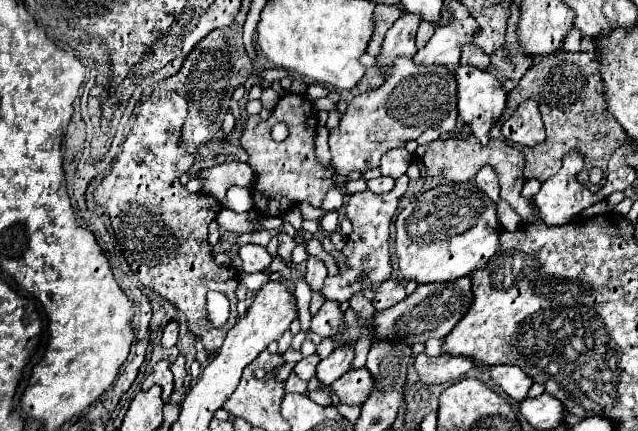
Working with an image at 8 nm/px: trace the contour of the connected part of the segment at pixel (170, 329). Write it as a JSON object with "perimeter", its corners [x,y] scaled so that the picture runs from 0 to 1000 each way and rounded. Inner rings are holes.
{"perimeter":[[[268,742],[268,747],[259,756],[259,770],[255,770],[252,798],[255,798],[259,807],[268,807],[268,803],[274,803],[277,780],[281,780],[281,752],[277,752],[274,742]]]}

